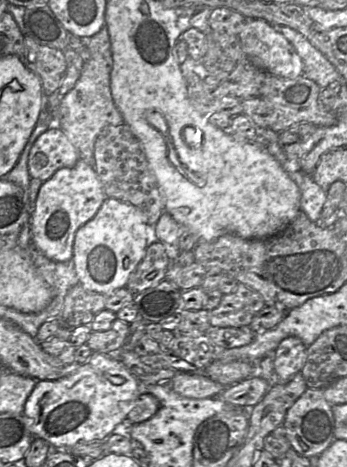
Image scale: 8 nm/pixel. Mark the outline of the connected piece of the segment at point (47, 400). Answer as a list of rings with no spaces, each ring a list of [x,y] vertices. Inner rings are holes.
[[[93,352],[87,362],[63,378],[38,381],[25,402],[23,414],[30,419],[33,437],[46,440],[52,448],[105,440],[119,423],[126,420],[139,395],[147,393],[145,385],[146,383],[139,381],[117,358],[110,354]]]

